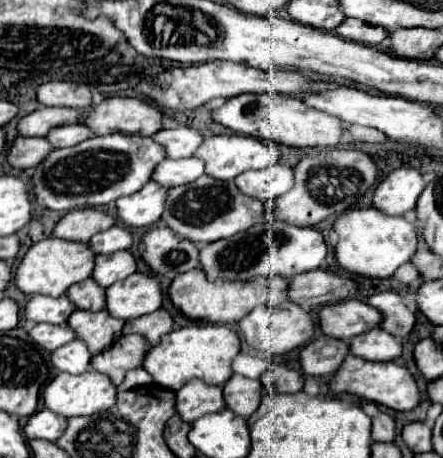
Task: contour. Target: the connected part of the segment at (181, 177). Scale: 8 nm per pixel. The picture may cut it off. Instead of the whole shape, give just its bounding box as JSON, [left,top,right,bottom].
[153,158,205,188]

